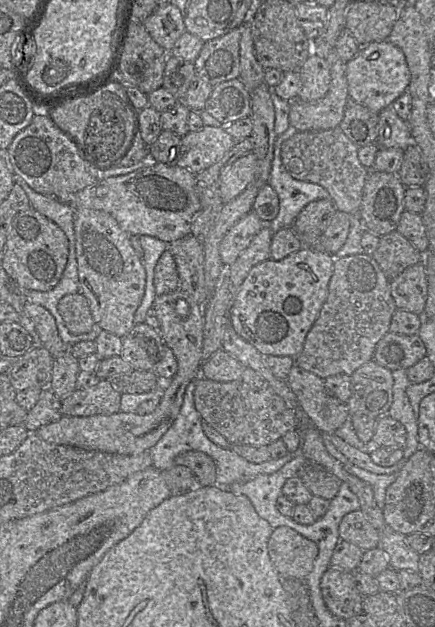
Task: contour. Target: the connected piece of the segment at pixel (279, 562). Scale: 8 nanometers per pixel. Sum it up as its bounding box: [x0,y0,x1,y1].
[267,526,318,581]

